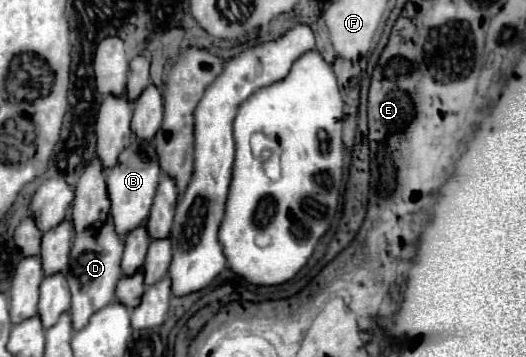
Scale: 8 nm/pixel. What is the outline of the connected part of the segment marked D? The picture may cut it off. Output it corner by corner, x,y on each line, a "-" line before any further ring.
110,222
104,224
100,230
86,230
82,234
76,234
70,252
70,266
66,272
66,280
72,292
70,316
74,332
84,328
94,312
114,302
114,290
122,276
120,270
122,250
124,250
124,236
118,236

